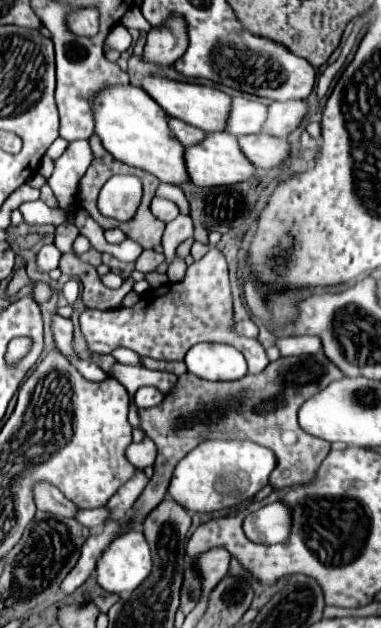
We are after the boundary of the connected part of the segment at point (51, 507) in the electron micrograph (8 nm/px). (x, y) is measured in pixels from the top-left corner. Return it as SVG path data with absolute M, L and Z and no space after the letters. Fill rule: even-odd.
M37 481L33 483L33 499L39 511L47 513L57 513L63 517L73 517L75 515L75 505L51 483L47 481Z

